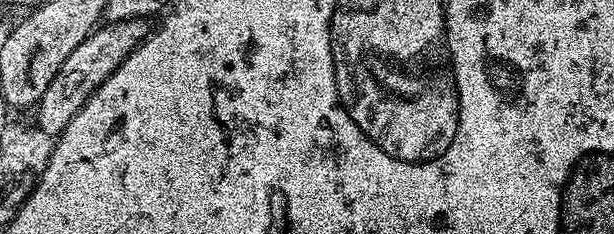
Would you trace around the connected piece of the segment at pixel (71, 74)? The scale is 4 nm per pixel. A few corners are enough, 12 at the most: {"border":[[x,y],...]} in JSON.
{"border":[[105,22],[67,55],[35,105],[54,137],[149,37]]}

